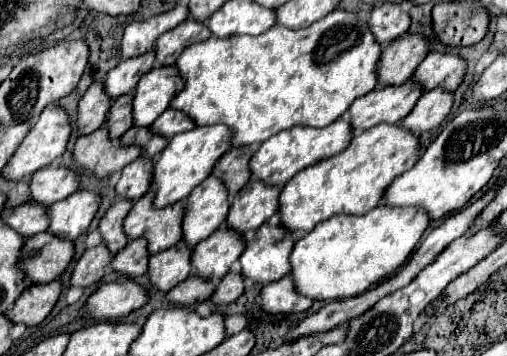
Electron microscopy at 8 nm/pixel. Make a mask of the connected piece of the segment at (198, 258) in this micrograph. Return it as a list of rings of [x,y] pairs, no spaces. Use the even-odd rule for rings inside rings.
[[[217,230],[211,238],[199,242],[191,252],[191,268],[195,276],[217,284],[231,268],[231,264],[243,252],[241,236],[235,236],[231,230]]]

